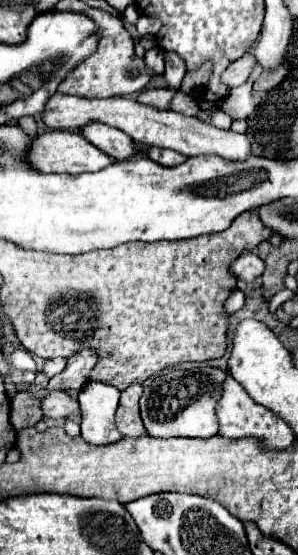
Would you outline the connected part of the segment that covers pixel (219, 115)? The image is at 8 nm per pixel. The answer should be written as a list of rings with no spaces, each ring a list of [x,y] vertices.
[[[199,111],[197,117],[199,117],[201,121],[207,121],[207,123],[211,123],[211,125],[215,125],[215,127],[221,127],[221,129],[229,129],[231,123],[233,123],[233,117],[231,117],[229,113],[225,113],[225,111],[217,111],[217,113],[213,113],[213,115],[207,115],[205,111]]]

